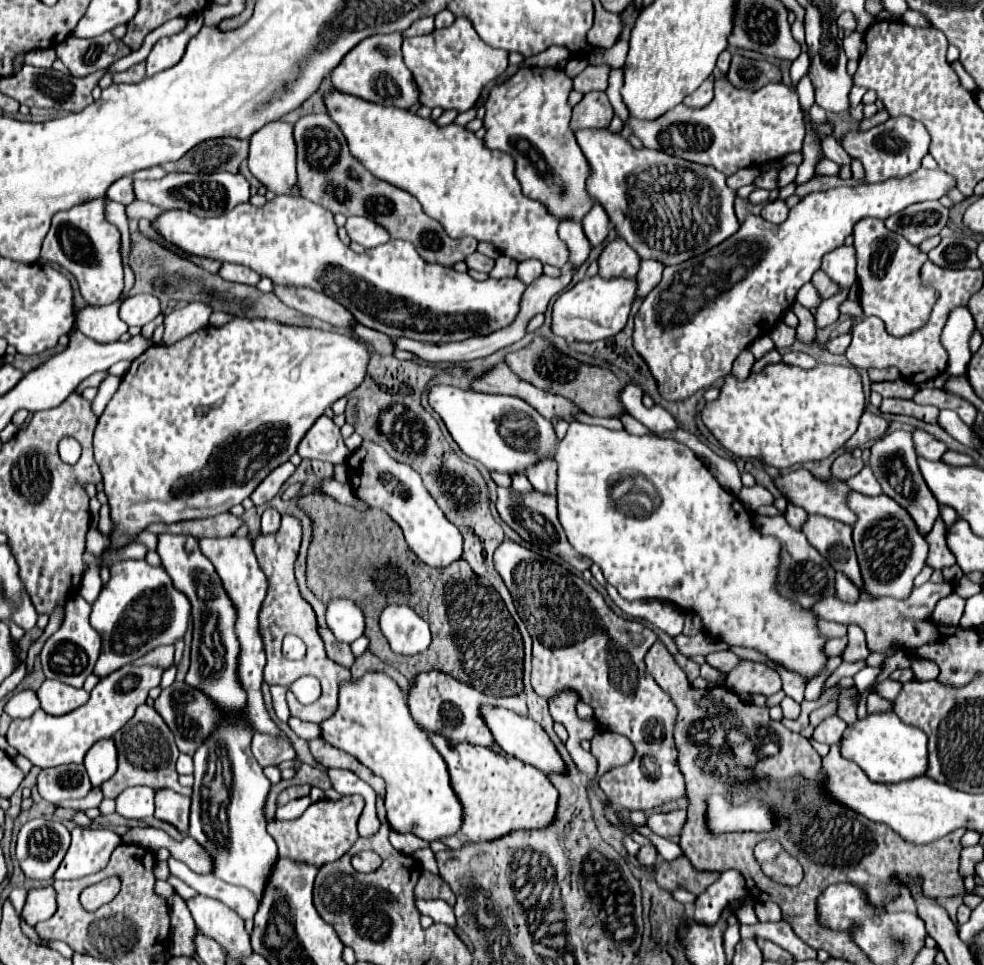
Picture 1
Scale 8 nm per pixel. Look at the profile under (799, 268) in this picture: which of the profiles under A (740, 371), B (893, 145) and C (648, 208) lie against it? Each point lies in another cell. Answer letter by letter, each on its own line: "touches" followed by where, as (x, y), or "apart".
A: touches (737, 358)
B: touches (892, 177)
C: touches (704, 251)

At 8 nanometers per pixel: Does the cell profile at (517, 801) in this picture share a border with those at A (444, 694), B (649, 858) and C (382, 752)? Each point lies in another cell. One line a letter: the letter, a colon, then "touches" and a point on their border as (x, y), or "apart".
A: touches (467, 743)
B: apart
C: touches (450, 781)

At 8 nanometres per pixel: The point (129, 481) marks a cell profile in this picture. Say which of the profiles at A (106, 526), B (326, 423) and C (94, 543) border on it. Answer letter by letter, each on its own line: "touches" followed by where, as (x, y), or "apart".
A: touches (111, 517)
B: touches (307, 431)
C: touches (111, 541)

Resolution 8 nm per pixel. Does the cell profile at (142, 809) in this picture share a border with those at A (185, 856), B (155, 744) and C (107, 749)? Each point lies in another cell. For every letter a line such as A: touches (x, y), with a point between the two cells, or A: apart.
A: apart
B: touches (136, 785)
C: apart

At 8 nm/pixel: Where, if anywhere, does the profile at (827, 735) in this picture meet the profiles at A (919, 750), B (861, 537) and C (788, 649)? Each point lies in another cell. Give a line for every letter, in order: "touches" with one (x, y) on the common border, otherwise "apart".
A: touches (844, 733)
B: apart
C: apart

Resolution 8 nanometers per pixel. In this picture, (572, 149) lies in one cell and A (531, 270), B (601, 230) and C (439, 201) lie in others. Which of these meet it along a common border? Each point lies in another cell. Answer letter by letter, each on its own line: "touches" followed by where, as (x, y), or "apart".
A: apart
B: touches (588, 211)
C: touches (519, 180)

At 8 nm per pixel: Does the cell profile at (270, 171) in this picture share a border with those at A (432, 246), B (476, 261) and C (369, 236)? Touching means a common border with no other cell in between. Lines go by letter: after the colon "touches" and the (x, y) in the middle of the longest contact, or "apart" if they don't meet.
A: touches (296, 162)
B: apart
C: apart

